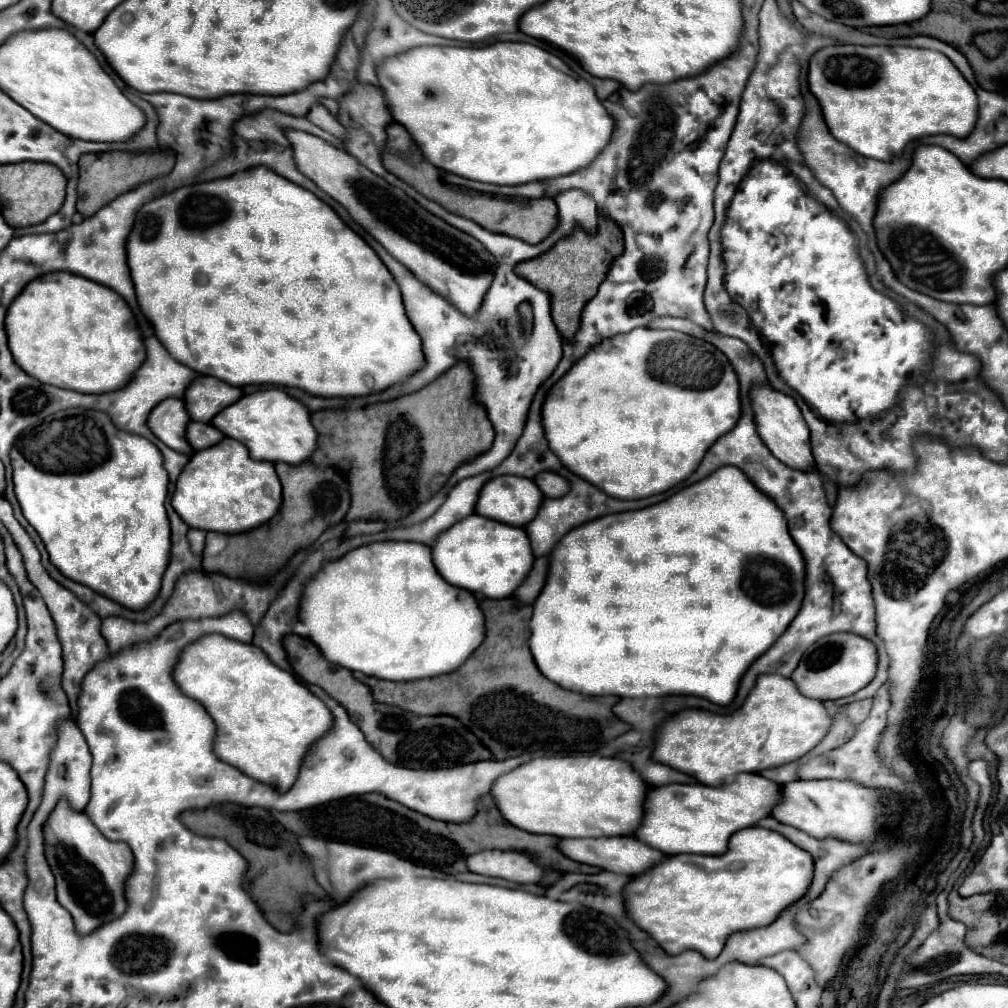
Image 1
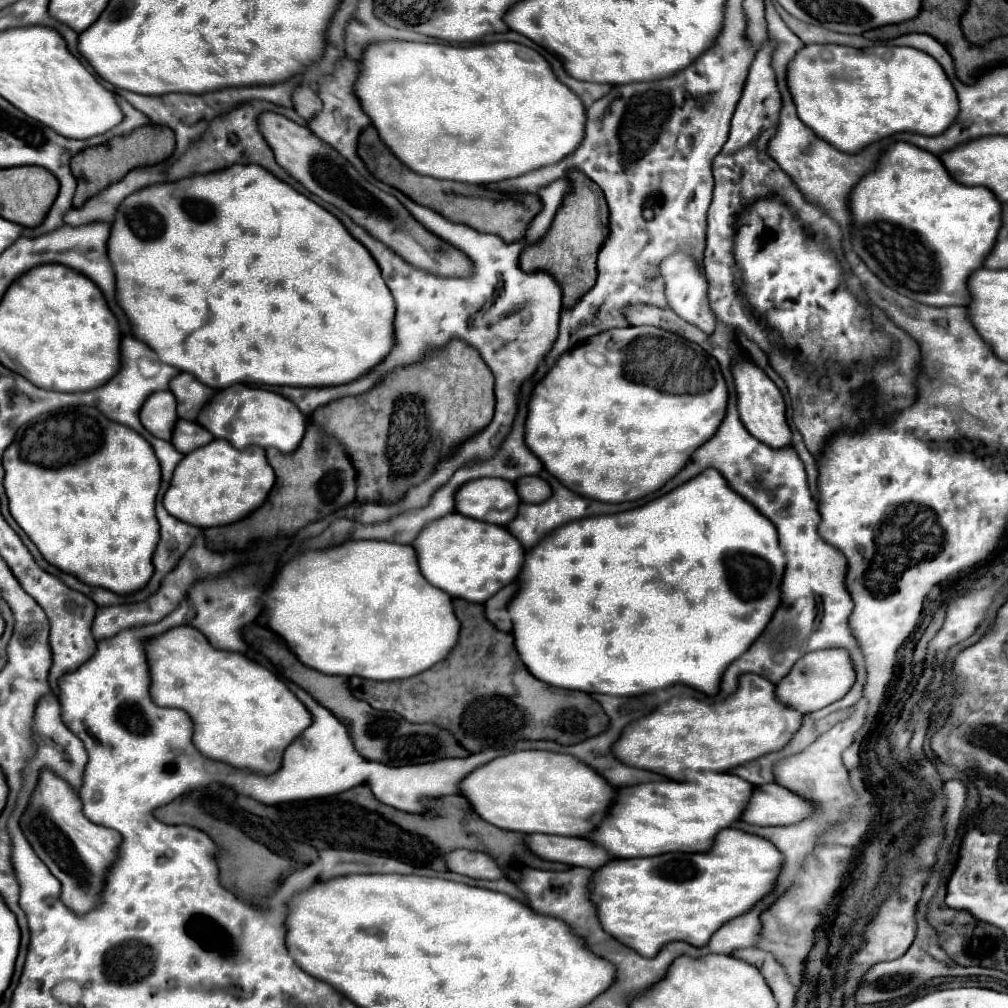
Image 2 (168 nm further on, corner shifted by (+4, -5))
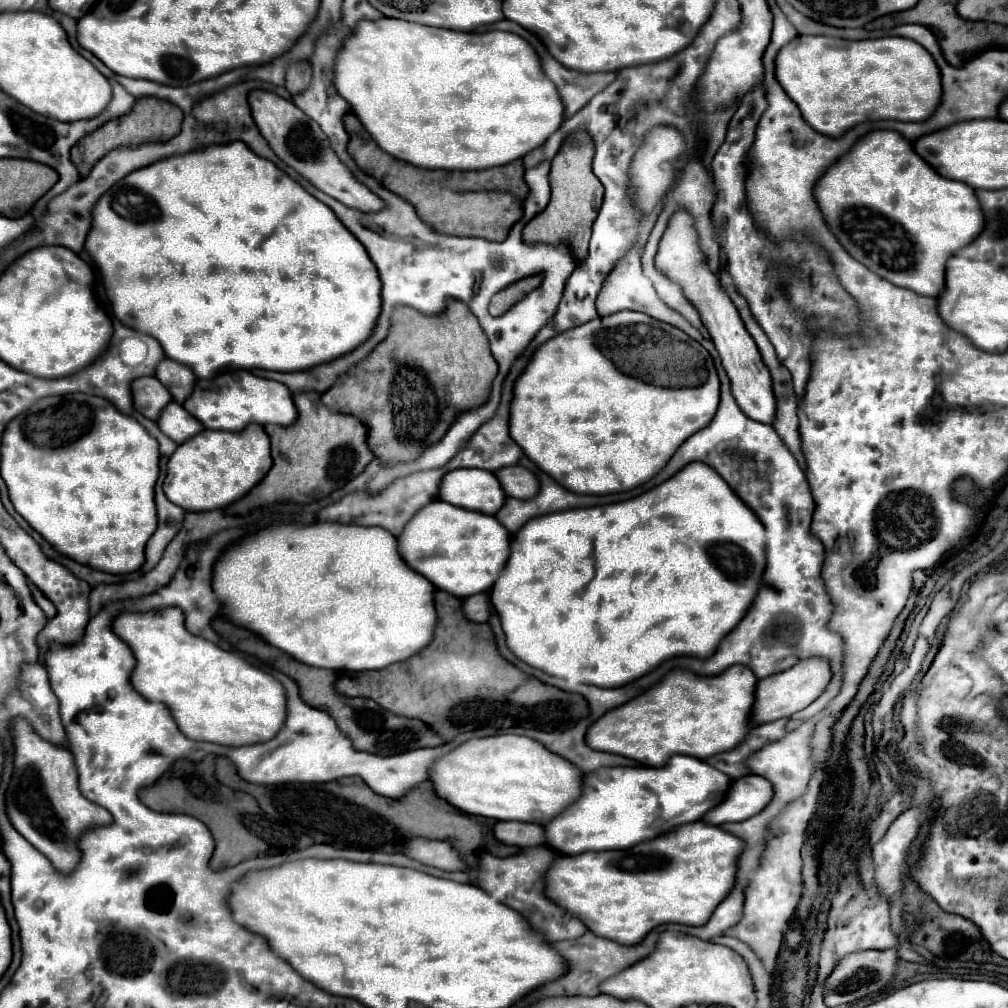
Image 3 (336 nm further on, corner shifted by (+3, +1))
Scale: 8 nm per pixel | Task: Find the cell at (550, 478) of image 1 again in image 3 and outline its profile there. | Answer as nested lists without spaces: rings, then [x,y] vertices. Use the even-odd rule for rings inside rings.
[[[520,465],[502,467],[502,469],[494,471],[494,475],[500,481],[502,491],[508,497],[532,499],[532,495],[536,495],[536,477],[528,469],[520,467]]]

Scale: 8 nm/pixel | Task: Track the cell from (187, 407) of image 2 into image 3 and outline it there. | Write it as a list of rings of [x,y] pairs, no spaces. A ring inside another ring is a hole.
[[[162,359],[160,365],[156,367],[154,377],[160,383],[164,383],[164,387],[170,391],[172,399],[180,405],[184,403],[184,399],[188,399],[194,383],[196,383],[196,377],[192,375],[192,371],[188,367],[184,367],[182,363],[176,363],[172,359]]]

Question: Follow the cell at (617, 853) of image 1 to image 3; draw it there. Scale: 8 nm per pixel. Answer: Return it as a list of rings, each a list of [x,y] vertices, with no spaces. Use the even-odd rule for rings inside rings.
[[[498,821],[492,827],[492,833],[498,841],[514,847],[534,847],[546,845],[544,831],[536,823],[516,823],[516,821]]]

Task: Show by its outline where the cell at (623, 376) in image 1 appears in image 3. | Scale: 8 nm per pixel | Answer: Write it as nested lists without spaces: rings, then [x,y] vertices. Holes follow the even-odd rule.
[[[618,311],[606,317],[588,321],[584,325],[572,327],[568,331],[562,331],[560,335],[548,339],[544,345],[540,345],[534,351],[534,355],[528,361],[528,367],[522,371],[522,375],[514,383],[514,397],[510,403],[510,435],[512,439],[516,439],[516,443],[520,443],[520,447],[524,449],[524,455],[532,463],[536,463],[540,471],[548,473],[562,487],[568,487],[568,491],[580,493],[580,495],[622,493],[622,491],[628,491],[628,489],[634,489],[646,483],[652,475],[656,475],[668,463],[676,447],[680,447],[680,443],[688,439],[688,435],[700,431],[700,427],[706,427],[712,421],[718,401],[720,401],[720,381],[714,369],[714,363],[712,363],[710,353],[698,341],[690,339],[678,327],[652,319],[646,313]]]

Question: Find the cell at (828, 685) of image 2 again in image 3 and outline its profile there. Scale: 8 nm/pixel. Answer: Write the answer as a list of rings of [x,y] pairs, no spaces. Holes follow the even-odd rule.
[[[802,659],[800,663],[796,663],[796,667],[790,667],[788,671],[770,675],[768,679],[760,679],[756,683],[756,697],[750,713],[750,723],[758,727],[782,717],[790,717],[796,711],[802,711],[826,689],[830,677],[830,665],[824,663],[824,659]]]

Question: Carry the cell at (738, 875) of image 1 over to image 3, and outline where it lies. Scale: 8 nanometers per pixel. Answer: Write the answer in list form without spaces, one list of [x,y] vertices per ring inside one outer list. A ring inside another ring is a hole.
[[[702,821],[686,823],[628,851],[560,855],[544,877],[544,895],[578,915],[594,935],[632,945],[664,923],[704,925],[716,903],[732,889],[736,855],[740,855],[740,839],[728,831]]]

